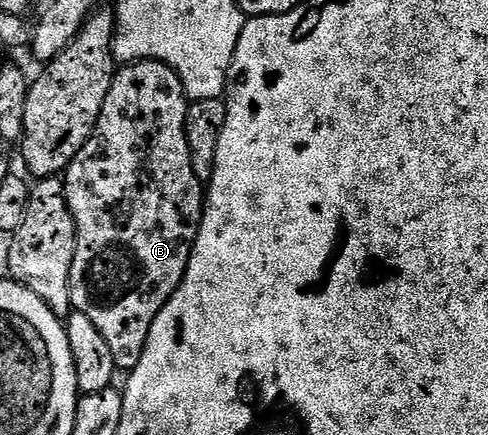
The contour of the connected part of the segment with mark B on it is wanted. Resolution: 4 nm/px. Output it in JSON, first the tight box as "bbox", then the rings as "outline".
{"bbox":[64,60,204,373],"outline":[[[135,60],[133,64],[119,67],[114,74],[111,89],[104,99],[103,109],[100,110],[99,120],[95,124],[95,130],[75,156],[64,173],[66,186],[66,201],[68,210],[74,219],[74,225],[78,231],[78,245],[74,251],[72,262],[72,274],[70,275],[70,303],[73,311],[88,314],[92,322],[96,322],[96,330],[104,334],[104,342],[108,342],[108,350],[112,350],[115,369],[124,370],[123,373],[133,372],[144,354],[144,346],[148,342],[148,334],[152,330],[152,322],[164,310],[166,303],[172,298],[172,294],[182,285],[182,279],[186,273],[186,267],[190,261],[190,255],[194,249],[194,243],[198,232],[202,228],[202,214],[204,211],[204,184],[198,179],[196,170],[192,166],[192,154],[188,144],[186,133],[186,119],[191,101],[186,95],[182,79],[177,70],[168,67],[159,60]]]}

